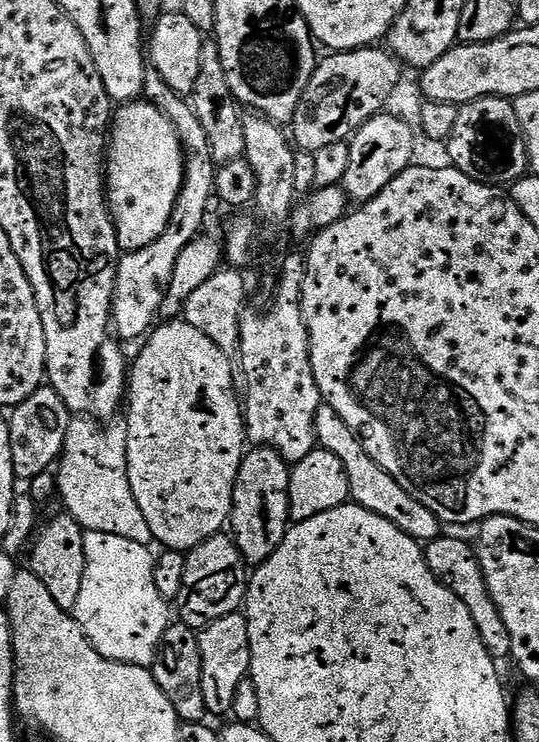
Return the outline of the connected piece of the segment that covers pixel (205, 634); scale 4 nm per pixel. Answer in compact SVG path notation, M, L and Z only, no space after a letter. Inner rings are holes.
M237 610L210 622L199 629L200 649L202 650L202 698L206 702L206 713L227 717L234 706L234 694L238 686L250 676L250 630L248 619L243 611Z

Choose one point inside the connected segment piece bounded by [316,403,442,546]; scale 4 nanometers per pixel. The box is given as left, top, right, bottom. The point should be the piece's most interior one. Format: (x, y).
(370, 487)

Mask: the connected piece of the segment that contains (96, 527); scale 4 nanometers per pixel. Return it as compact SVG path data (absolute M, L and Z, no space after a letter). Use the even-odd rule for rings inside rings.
M91 418L69 419L64 451L55 472L63 511L81 524L85 533L97 532L100 538L118 534L118 538L130 538L130 542L153 543L150 525L142 518L142 510L134 502L134 490L130 490L128 425L123 419L108 423Z

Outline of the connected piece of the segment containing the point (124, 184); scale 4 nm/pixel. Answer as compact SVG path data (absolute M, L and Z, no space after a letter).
M143 98L119 105L112 113L106 149L106 195L112 219L116 222L116 240L120 243L121 253L142 250L142 246L150 246L150 242L163 234L174 214L183 181L184 151L170 118Z

